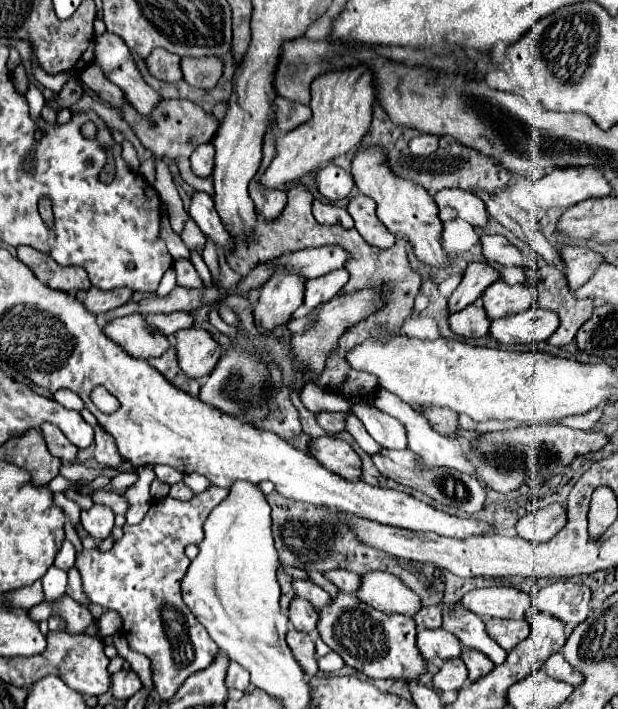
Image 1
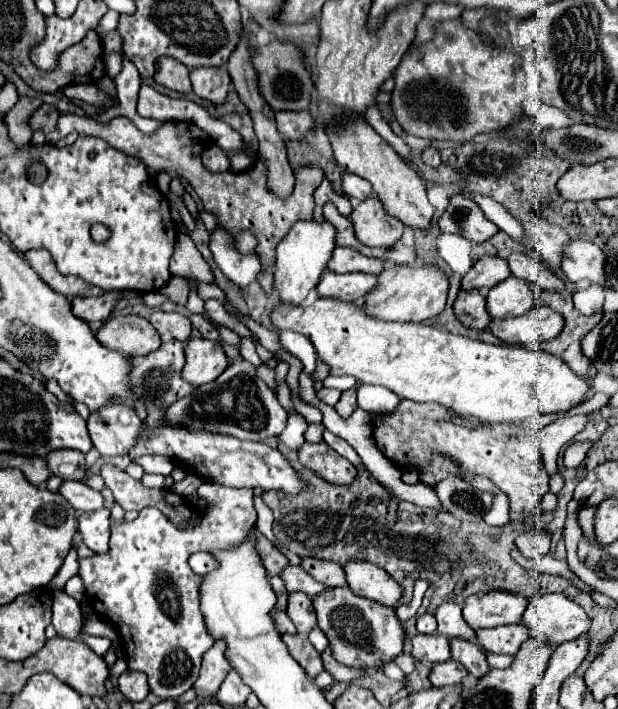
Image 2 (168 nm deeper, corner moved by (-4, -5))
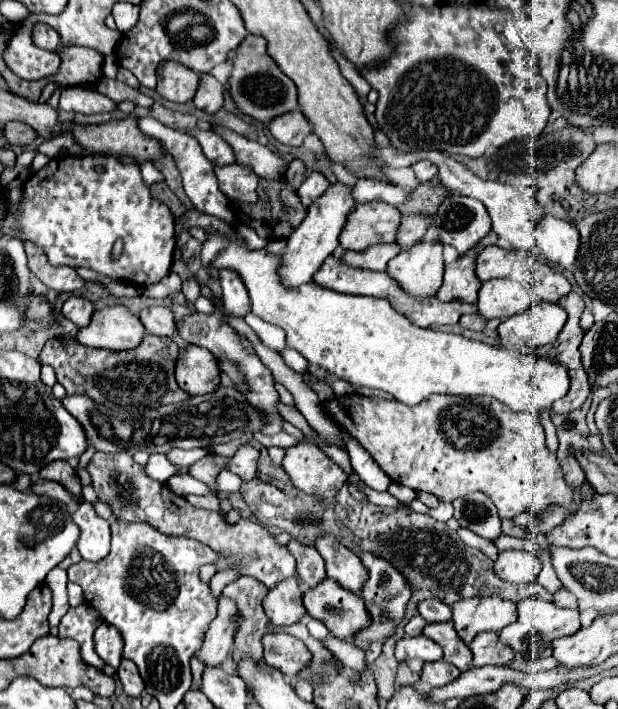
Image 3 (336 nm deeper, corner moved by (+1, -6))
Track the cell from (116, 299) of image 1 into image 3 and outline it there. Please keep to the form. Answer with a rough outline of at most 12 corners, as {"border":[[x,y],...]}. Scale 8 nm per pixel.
{"border":[[72,296],[62,304],[62,316],[78,328],[88,326],[94,304]]}

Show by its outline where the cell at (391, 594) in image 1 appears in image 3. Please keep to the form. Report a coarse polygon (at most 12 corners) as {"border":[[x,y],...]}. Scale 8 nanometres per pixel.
{"border":[[332,534],[314,548],[326,576],[356,594],[366,582],[358,556]]}

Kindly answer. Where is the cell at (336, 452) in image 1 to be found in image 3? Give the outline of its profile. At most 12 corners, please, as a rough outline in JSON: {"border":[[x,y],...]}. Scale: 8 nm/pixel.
{"border":[[310,442],[288,448],[282,466],[298,490],[332,498],[342,468]]}

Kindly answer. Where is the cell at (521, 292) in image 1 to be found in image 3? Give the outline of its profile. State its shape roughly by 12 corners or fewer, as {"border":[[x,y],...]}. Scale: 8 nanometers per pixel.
{"border":[[510,278],[486,280],[478,314],[504,320],[530,306],[528,290]]}

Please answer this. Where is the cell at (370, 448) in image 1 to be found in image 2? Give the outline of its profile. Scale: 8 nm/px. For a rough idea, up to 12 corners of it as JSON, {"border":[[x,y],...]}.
{"border":[[357,387],[343,391],[335,405],[341,417],[357,409]]}

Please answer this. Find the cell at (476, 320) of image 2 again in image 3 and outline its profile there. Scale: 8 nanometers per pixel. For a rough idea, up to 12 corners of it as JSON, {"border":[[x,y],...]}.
{"border":[[474,254],[444,266],[440,302],[476,304],[480,280]]}

